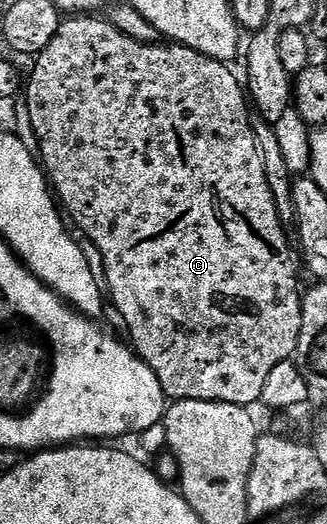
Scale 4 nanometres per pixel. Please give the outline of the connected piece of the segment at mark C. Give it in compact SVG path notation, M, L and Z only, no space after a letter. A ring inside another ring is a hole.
M68 16L68 17L65 17L65 18L64 18L64 19L63 19L63 21L61 21L61 24L60 24L60 27L59 27L59 28L58 28L58 36L54 36L54 40L50 40L50 44L49 44L49 45L48 45L48 46L47 46L47 47L46 47L46 48L45 48L45 49L44 49L44 51L43 51L43 52L42 52L42 53L40 53L40 54L37 54L37 55L35 55L35 58L34 58L34 61L33 61L33 62L36 62L36 63L34 63L34 64L33 64L33 66L32 66L32 75L30 75L30 76L29 76L29 78L28 78L28 75L27 75L27 78L26 78L26 94L27 94L27 90L28 90L28 116L27 116L27 112L26 112L26 122L27 122L27 125L28 125L28 122L29 122L29 124L30 124L30 125L32 125L32 130L33 130L33 132L34 132L34 133L36 133L36 142L37 142L37 144L38 144L38 145L40 145L40 154L39 154L39 150L38 150L38 158L39 158L39 161L40 161L40 162L41 162L41 163L42 163L42 169L43 169L43 171L44 171L44 173L45 173L45 175L46 175L46 177L47 177L47 179L48 179L48 181L49 181L49 183L50 183L50 186L51 186L51 189L52 189L52 190L53 190L53 191L54 191L54 194L55 194L55 197L56 197L56 198L57 198L57 199L58 199L58 202L59 202L59 205L60 205L60 206L61 206L61 207L63 207L63 209L64 209L64 210L65 210L65 211L66 211L66 214L67 214L67 210L66 210L66 209L68 209L68 214L69 214L69 215L68 215L68 214L67 214L67 217L68 217L68 218L69 218L69 219L70 219L70 222L71 222L71 218L70 218L70 217L72 217L72 222L73 222L73 223L72 223L72 222L71 222L71 225L72 225L72 226L73 226L73 227L75 227L75 226L74 226L74 225L76 225L76 226L77 226L77 228L78 228L78 229L80 229L80 230L81 230L81 232L82 232L82 233L84 233L84 234L85 234L85 236L86 236L86 237L88 237L88 238L89 238L89 240L90 240L90 241L92 241L92 246L93 246L93 248L94 248L94 249L96 249L96 250L97 250L97 252L98 252L98 253L100 253L100 258L101 258L101 260L102 260L102 261L104 261L104 274L103 274L103 270L102 270L102 278L103 278L103 281L104 281L104 282L105 282L105 283L106 283L106 290L107 290L107 293L108 293L108 294L109 294L109 295L110 295L110 302L111 302L111 305L112 305L112 302L113 302L113 304L114 304L114 305L116 305L116 310L117 310L117 312L118 312L118 313L120 313L120 318L121 318L121 320L122 320L122 321L124 321L124 326L125 326L125 328L126 328L126 329L128 329L128 334L129 334L129 336L130 336L130 337L132 337L132 342L131 342L131 341L130 341L130 346L131 346L131 349L133 349L133 350L135 350L135 351L136 351L136 353L137 353L137 354L139 354L139 355L140 355L140 359L142 359L142 360L143 360L143 361L144 361L144 362L145 362L145 363L146 363L146 364L147 364L147 366L149 366L149 368L151 368L151 369L152 369L152 371L153 371L153 372L154 372L154 376L158 376L158 384L162 384L162 388L163 388L163 389L164 389L164 397L165 397L165 399L168 399L168 400L179 400L179 401L182 401L182 402L185 402L185 401L186 401L186 400L206 400L206 401L207 401L207 402L225 402L225 403L226 403L226 404L234 404L234 405L235 405L235 406L242 406L242 407L245 407L245 408L252 408L252 407L255 407L255 405L257 405L257 403L259 403L259 402L260 402L260 397L261 397L261 396L262 396L262 388L263 388L263 387L264 387L264 386L265 386L265 385L266 385L266 380L267 380L267 379L268 379L268 378L269 378L269 376L270 376L270 372L271 372L271 370L272 370L272 369L273 369L273 368L275 368L275 367L276 367L276 365L278 365L278 364L282 364L282 363L283 363L283 362L286 362L286 361L289 361L289 359L291 359L291 358L292 358L292 357L293 357L293 355L295 355L295 352L296 352L296 345L297 345L297 344L298 344L298 336L299 336L299 335L300 335L300 333L301 333L301 332L302 332L302 289L301 289L301 290L300 290L300 278L299 278L299 276L298 276L298 275L296 275L296 262L295 262L295 260L294 260L294 259L292 259L292 250L293 250L293 254L294 254L294 246L293 246L293 243L292 243L292 246L291 246L291 244L290 244L290 243L288 243L288 241L290 241L290 238L289 238L289 235L288 235L288 234L286 234L286 233L285 233L285 231L284 231L284 228L283 228L283 226L282 226L282 224L280 224L280 223L279 223L279 216L278 216L278 210L277 210L277 209L276 209L276 208L275 208L275 200L274 200L274 196L272 196L272 195L271 195L271 190L270 190L270 184L268 184L268 183L267 183L267 180L266 180L266 173L265 173L265 169L264 169L264 167L263 167L263 164L262 164L262 156L261 156L261 155L260 155L260 154L259 154L259 150L258 150L258 144L257 144L257 143L256 143L256 142L255 142L255 134L254 134L254 132L253 132L253 131L252 131L252 118L251 118L251 117L250 117L250 102L249 102L249 99L248 99L248 98L247 98L247 97L246 97L246 90L245 90L245 87L244 87L244 86L243 86L243 85L242 85L242 82L241 82L241 79L240 79L240 82L239 82L239 80L238 80L238 79L236 79L236 78L235 78L235 76L234 76L234 75L232 75L232 70L231 70L231 69L232 69L232 68L233 68L233 67L232 67L232 66L231 66L231 65L228 65L228 64L225 64L225 63L222 63L222 62L219 62L219 60L217 60L217 58L211 58L211 57L210 57L210 56L206 56L206 55L205 55L205 54L200 54L200 53L198 53L198 51L196 51L196 50L191 50L191 48L190 48L190 47L189 47L189 46L182 46L182 45L179 45L179 44L157 44L157 43L155 43L155 42L139 42L139 41L138 41L138 40L130 40L130 36L126 36L126 32L118 32L118 28L114 28L114 24L113 24L113 23L112 23L112 21L111 21L111 20L105 20L105 19L104 19L104 22L103 22L103 20L102 20L102 19L100 19L100 18L103 18L103 17L100 17L100 16Z

